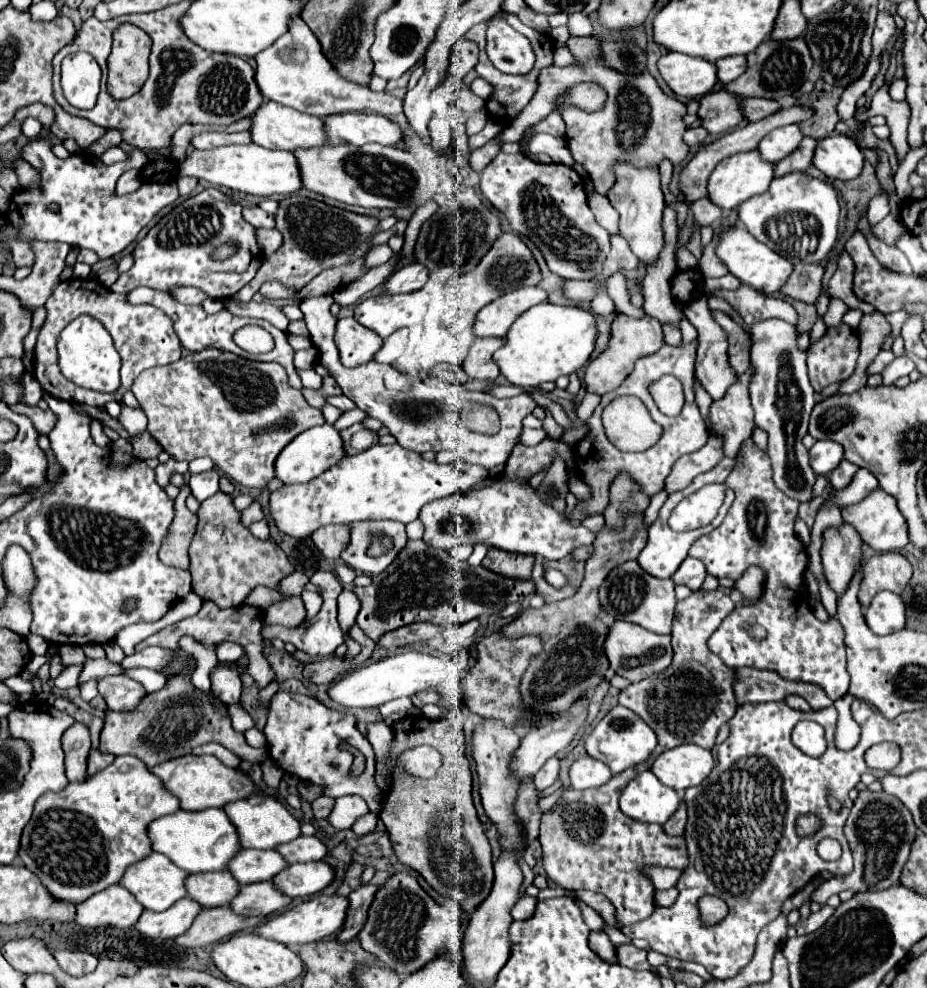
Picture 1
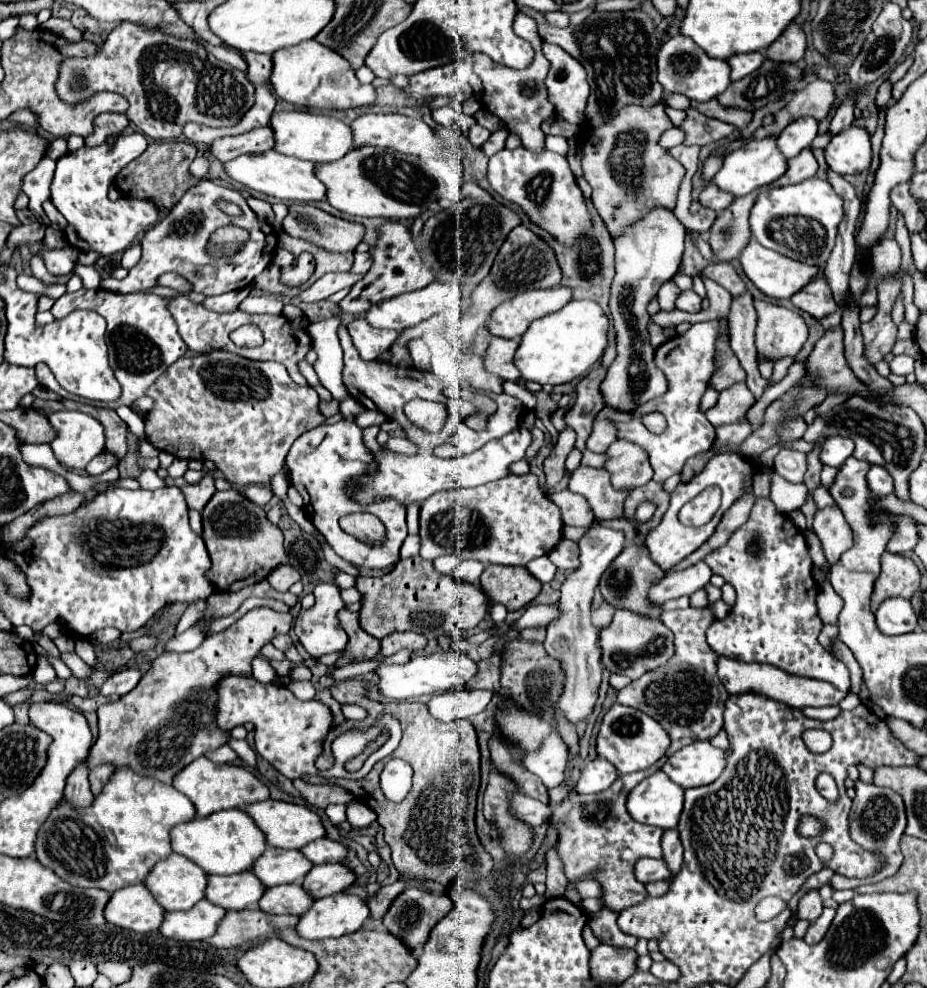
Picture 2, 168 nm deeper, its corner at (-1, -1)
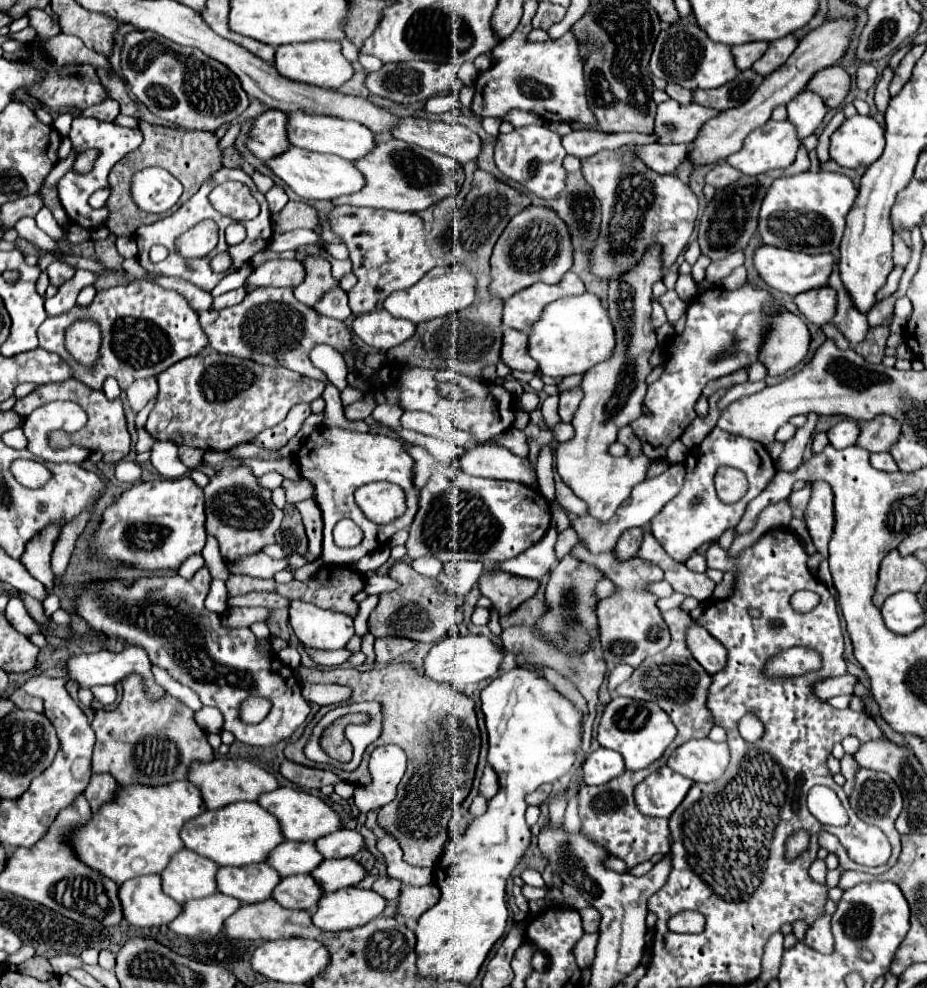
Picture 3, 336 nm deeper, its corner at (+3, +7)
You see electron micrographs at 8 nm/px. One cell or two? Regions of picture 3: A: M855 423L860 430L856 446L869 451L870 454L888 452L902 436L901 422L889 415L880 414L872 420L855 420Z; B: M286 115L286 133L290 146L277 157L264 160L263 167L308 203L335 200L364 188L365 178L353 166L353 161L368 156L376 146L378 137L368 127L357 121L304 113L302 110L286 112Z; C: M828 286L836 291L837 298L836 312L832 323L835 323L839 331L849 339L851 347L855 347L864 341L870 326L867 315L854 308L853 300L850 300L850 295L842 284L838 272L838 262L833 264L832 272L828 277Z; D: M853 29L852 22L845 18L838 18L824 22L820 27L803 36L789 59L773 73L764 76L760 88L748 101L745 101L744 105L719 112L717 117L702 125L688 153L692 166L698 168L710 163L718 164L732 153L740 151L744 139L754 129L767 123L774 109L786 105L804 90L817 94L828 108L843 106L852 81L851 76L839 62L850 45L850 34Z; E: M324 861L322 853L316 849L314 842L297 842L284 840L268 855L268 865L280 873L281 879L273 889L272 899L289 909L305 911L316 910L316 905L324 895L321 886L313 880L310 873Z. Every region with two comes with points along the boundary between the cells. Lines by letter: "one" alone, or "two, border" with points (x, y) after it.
A: one
B: two, border (290, 145), (293, 144), (300, 148), (317, 152), (337, 154), (352, 162)
C: one
D: two, border (838, 63), (821, 68), (806, 83), (805, 89)
E: two, border (309, 874), (297, 873), (281, 878)

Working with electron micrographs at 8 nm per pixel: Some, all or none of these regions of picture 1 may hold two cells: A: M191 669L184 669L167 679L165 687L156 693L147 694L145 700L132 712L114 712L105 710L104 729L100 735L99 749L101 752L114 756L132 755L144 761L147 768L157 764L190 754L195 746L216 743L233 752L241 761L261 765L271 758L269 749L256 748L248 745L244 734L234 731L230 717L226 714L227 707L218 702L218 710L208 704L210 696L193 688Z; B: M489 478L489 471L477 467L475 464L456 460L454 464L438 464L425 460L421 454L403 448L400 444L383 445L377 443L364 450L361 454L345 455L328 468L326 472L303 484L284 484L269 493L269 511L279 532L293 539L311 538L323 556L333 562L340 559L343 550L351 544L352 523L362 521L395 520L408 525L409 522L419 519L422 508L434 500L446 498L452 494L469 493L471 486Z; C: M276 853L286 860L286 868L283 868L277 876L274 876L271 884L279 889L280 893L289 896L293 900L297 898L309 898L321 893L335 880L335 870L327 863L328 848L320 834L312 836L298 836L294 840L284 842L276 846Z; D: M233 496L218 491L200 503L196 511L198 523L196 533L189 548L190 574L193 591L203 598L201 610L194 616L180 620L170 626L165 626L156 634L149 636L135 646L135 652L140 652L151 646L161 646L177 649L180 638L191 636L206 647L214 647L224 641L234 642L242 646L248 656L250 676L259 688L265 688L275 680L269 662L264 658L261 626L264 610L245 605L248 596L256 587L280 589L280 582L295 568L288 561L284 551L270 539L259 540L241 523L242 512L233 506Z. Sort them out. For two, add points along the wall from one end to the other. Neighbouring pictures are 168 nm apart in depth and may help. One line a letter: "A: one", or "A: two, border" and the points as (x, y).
A: one
B: two, border (348, 525), (331, 523), (320, 527), (311, 537)
C: two, border (325, 860), (295, 861), (287, 865)
D: two, border (204, 600), (210, 599), (223, 608), (244, 605)

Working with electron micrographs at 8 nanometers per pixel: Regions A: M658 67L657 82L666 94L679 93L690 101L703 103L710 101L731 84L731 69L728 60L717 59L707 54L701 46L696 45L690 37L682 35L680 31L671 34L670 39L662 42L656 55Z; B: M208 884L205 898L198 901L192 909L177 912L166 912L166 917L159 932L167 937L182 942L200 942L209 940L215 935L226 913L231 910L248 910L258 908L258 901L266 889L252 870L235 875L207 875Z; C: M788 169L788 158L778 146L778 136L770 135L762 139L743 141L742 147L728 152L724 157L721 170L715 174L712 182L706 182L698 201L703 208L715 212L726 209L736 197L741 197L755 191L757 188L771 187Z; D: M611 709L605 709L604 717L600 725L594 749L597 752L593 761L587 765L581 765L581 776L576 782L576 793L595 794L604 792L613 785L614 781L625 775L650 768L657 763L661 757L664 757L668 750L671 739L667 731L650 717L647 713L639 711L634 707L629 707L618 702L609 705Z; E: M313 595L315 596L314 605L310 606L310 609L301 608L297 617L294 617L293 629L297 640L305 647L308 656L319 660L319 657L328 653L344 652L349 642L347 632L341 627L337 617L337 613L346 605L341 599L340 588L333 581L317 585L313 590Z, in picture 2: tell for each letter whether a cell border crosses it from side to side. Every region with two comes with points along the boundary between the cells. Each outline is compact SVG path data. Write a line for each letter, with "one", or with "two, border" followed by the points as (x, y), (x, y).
A: one
B: two, border (205, 898), (217, 904), (228, 910)
C: two, border (712, 182), (724, 189), (735, 197)
D: two, border (595, 755), (608, 760), (620, 773)
E: one

